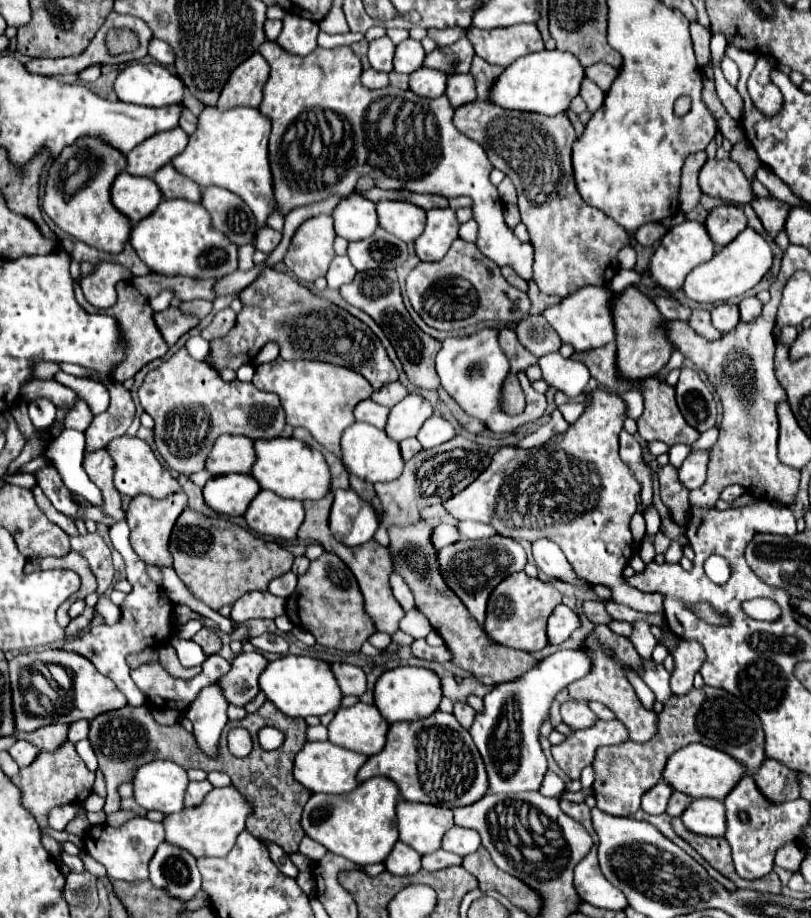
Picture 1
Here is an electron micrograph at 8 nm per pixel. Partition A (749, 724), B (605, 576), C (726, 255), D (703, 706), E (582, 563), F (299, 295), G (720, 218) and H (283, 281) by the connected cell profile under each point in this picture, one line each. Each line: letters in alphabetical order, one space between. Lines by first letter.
A D
B E
C
F H
G

